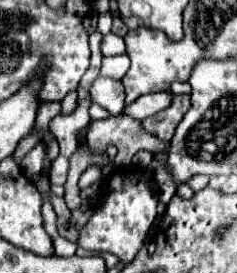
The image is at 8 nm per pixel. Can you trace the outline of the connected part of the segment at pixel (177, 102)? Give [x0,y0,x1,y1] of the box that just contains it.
[145,94,189,144]

